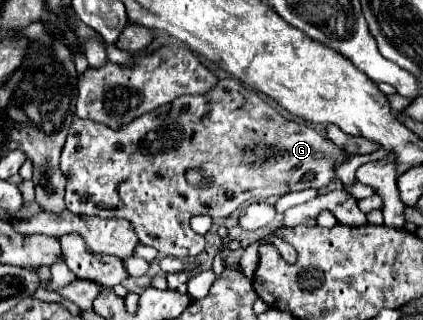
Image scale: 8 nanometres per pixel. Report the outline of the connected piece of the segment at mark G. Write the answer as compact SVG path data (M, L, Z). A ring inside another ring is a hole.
M227 78L227 80L219 80L209 92L205 94L197 94L197 96L179 96L173 102L159 106L153 112L147 112L139 118L135 118L131 124L123 126L121 130L109 130L103 124L97 124L93 120L81 120L75 118L69 134L67 134L67 142L65 148L61 152L61 170L67 174L67 194L65 194L65 204L67 210L71 210L73 214L93 214L99 218L125 218L133 224L141 244L145 246L153 246L157 248L161 254L165 256L173 256L173 258L189 258L189 256L197 256L199 252L203 252L205 248L205 237L201 234L195 234L189 226L189 220L197 214L215 214L215 216L225 216L235 212L237 208L241 208L245 202L269 202L275 200L287 192L295 192L295 190L305 190L305 188L325 188L333 178L335 178L335 170L337 166L341 166L347 158L351 158L351 154L345 154L345 150L341 150L339 146L333 146L333 142L329 142L329 138L319 136L313 128L309 128L305 122L295 122L295 120L287 120L283 118L273 106L269 106L259 94L255 94L251 88L247 88L245 84L241 84L237 78ZM189 170L201 170L203 176L203 184L201 186L193 186L187 182L185 174Z

